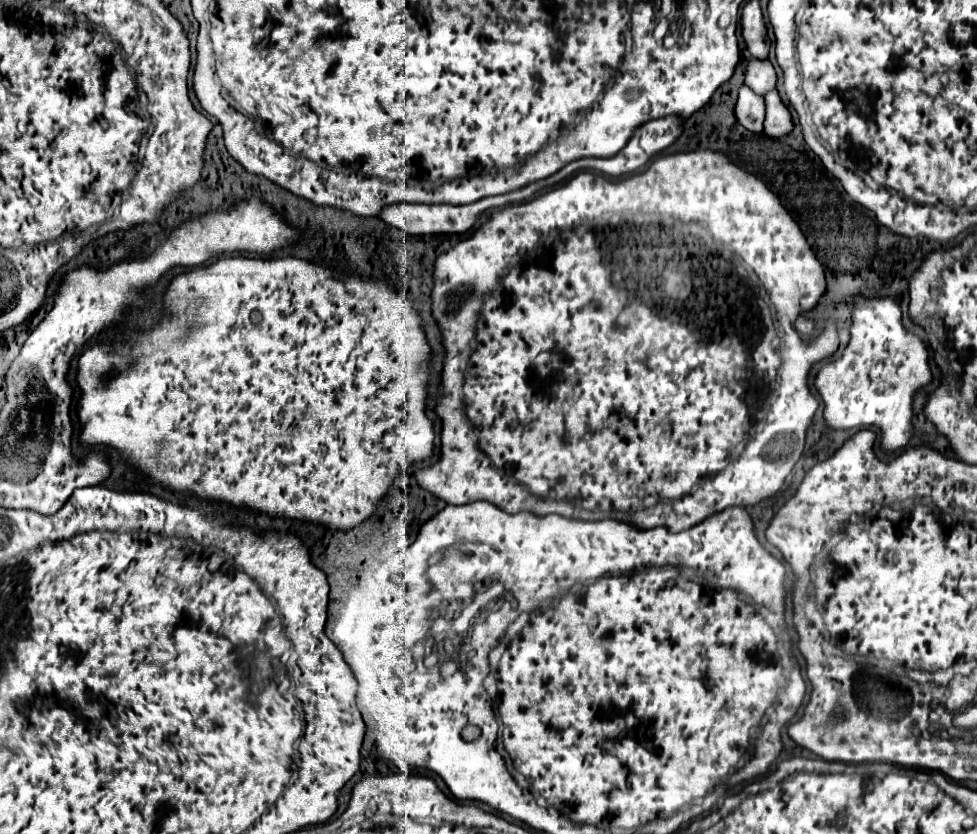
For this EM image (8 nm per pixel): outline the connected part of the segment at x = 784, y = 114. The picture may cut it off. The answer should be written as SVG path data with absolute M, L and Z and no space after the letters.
M776 90L768 92L764 96L766 100L766 120L764 120L764 134L770 138L782 138L794 130L792 114L790 110L782 104L780 96Z

